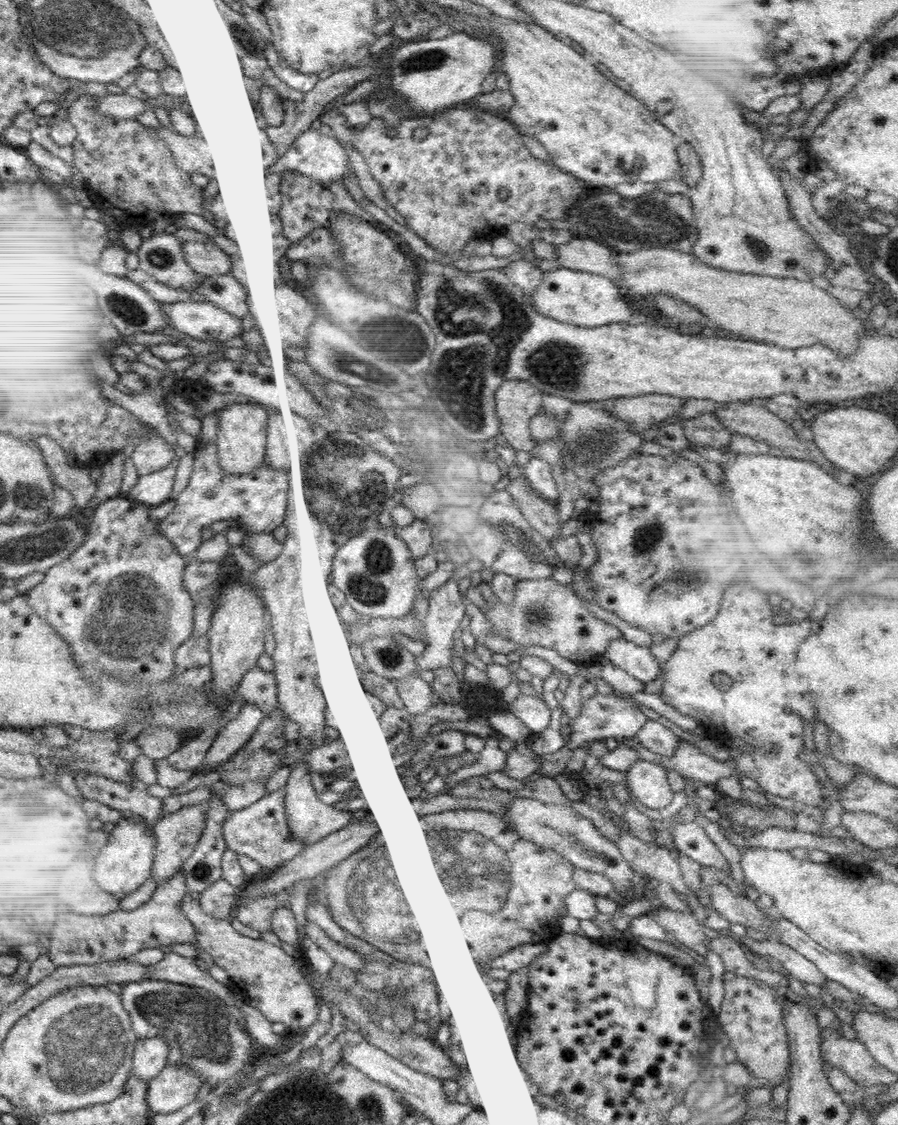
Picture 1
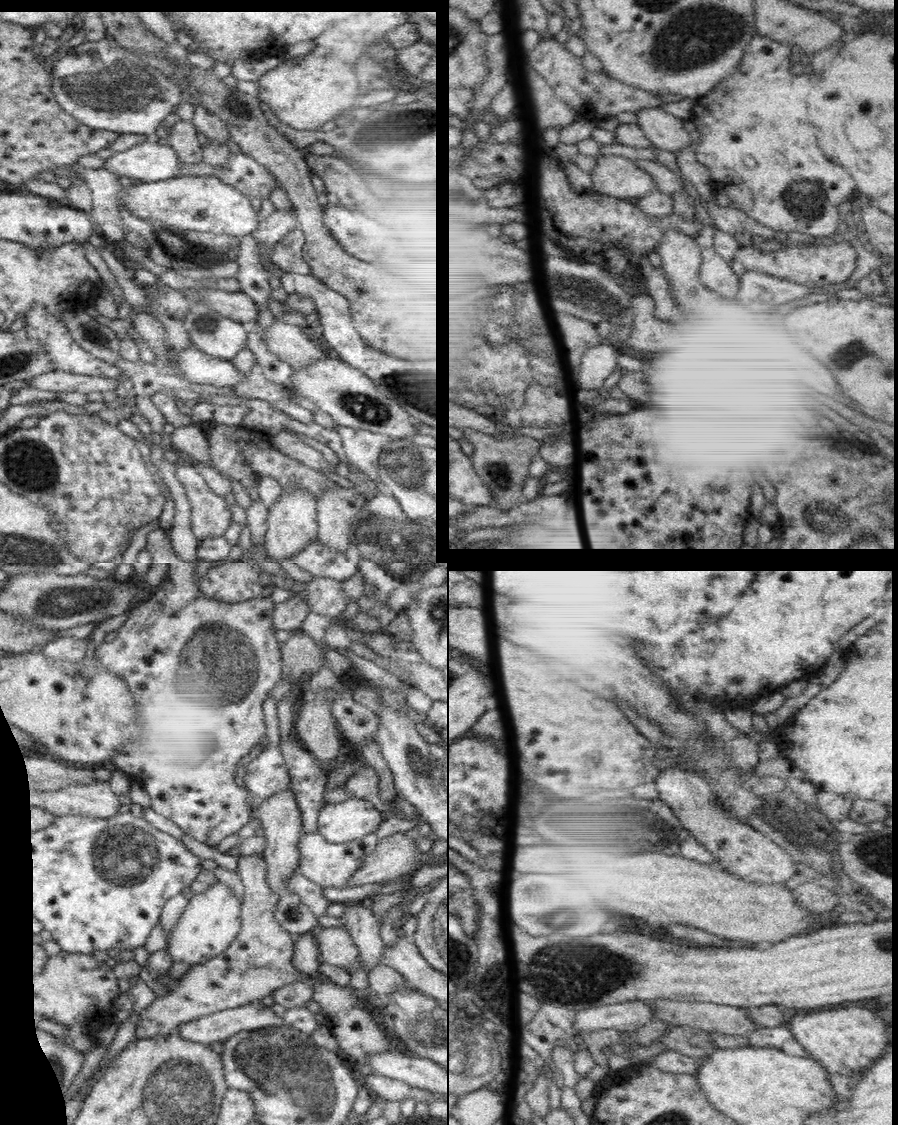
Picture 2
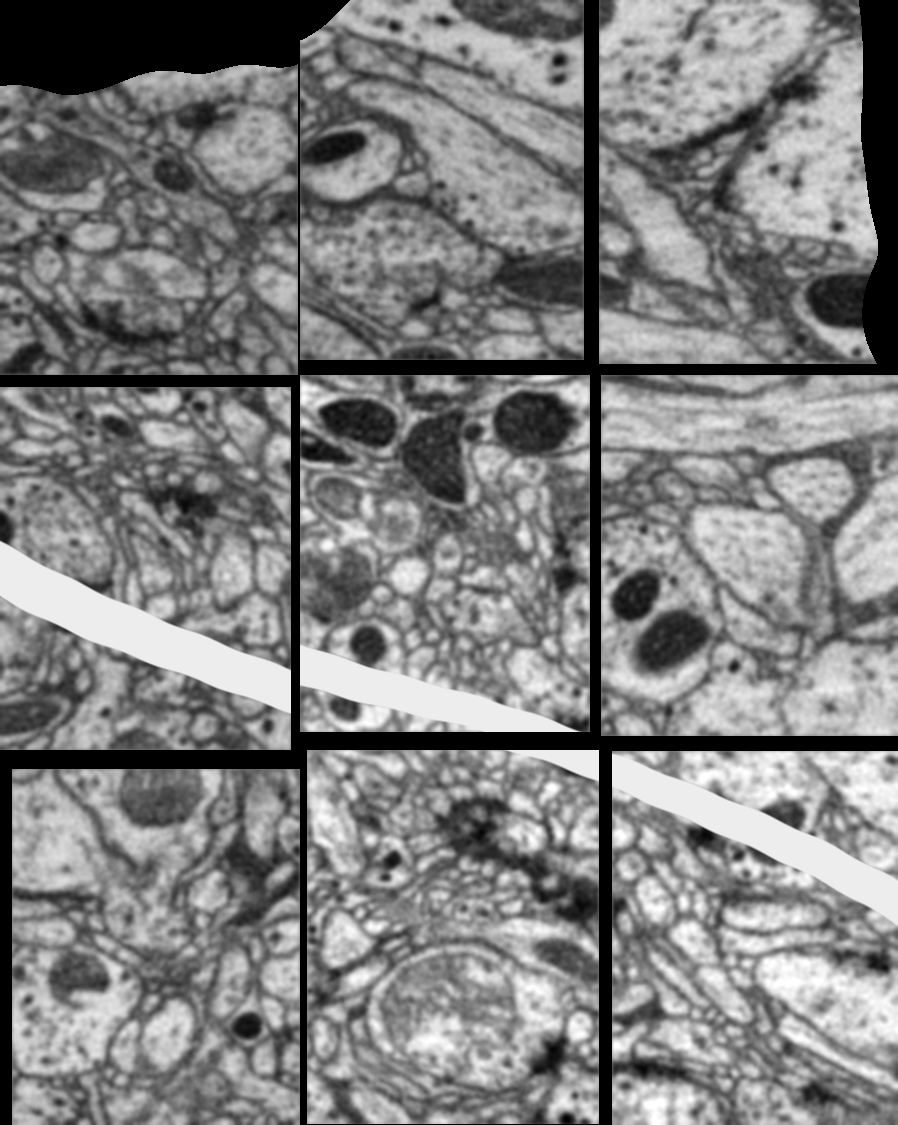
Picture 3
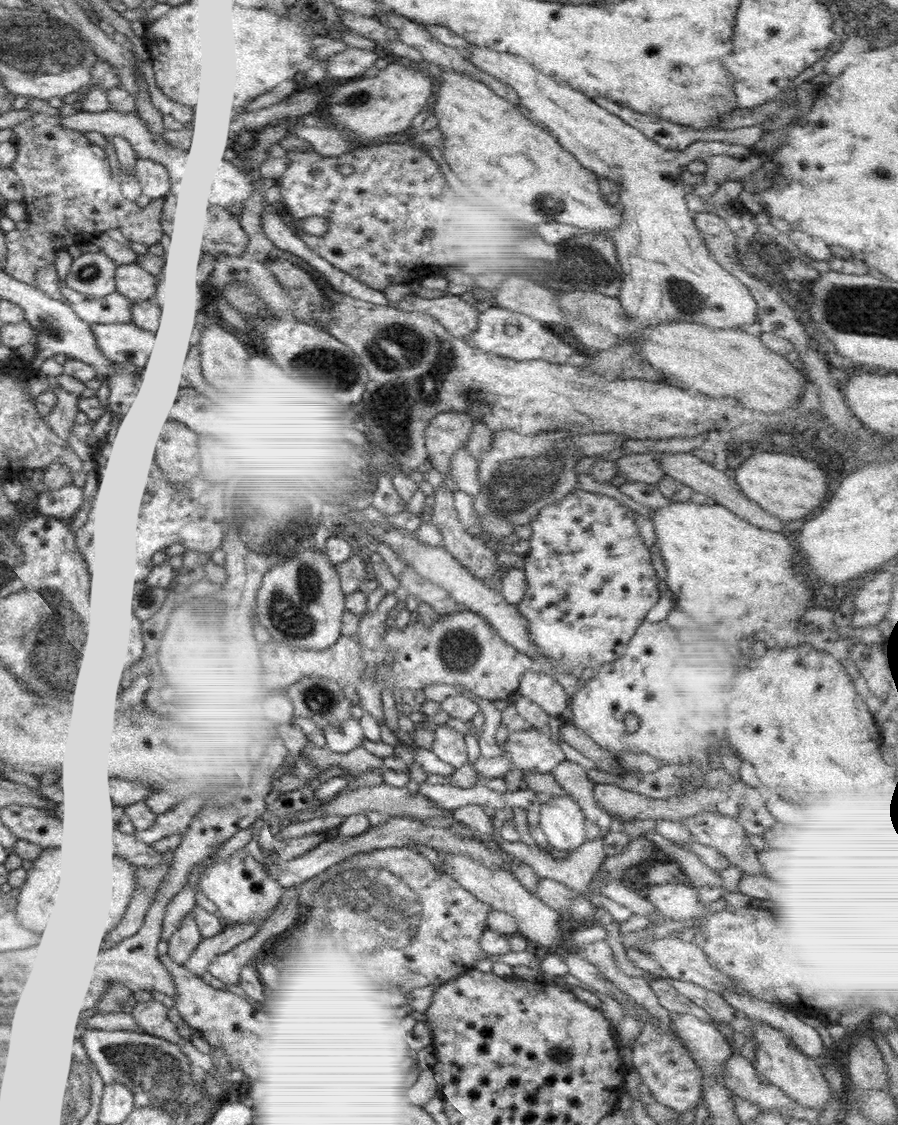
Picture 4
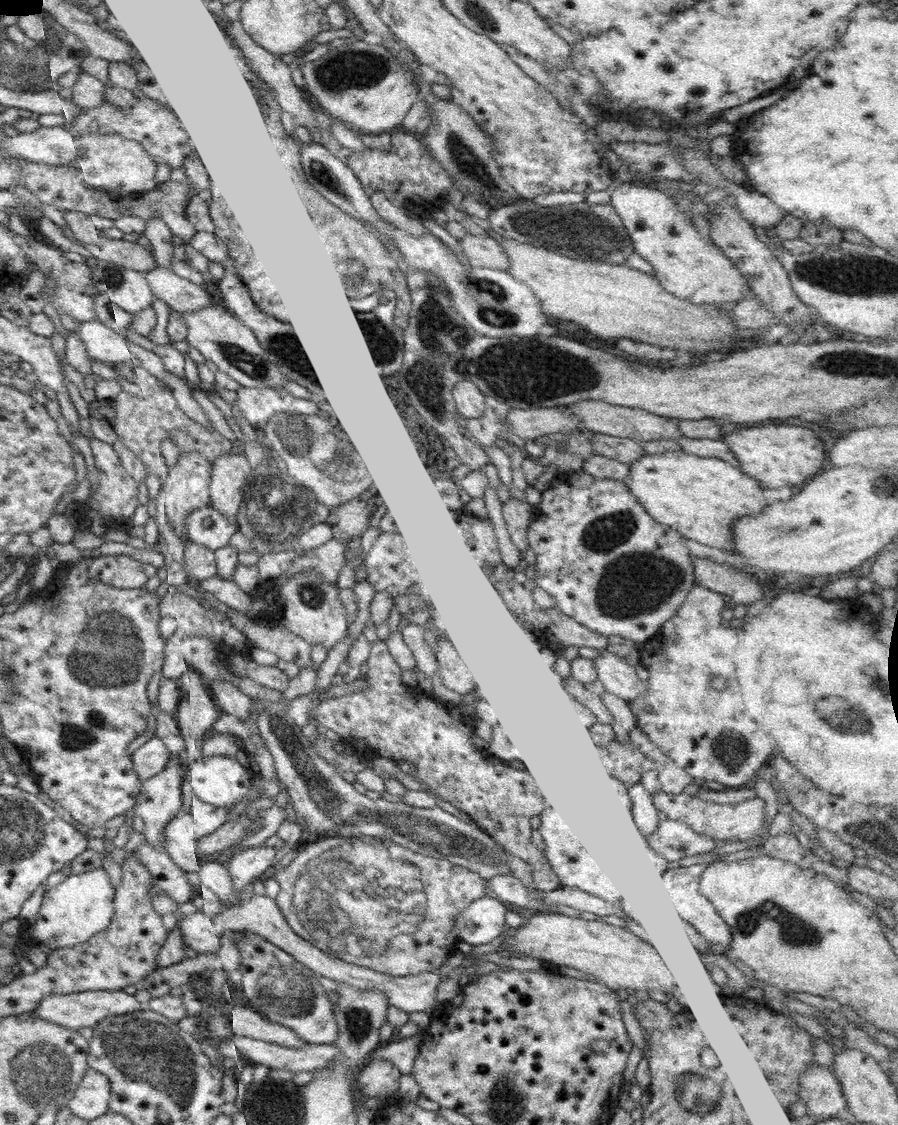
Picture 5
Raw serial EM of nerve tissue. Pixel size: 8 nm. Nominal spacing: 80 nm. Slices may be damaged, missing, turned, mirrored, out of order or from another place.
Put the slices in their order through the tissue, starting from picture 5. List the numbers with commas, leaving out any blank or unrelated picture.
5, 2, 3, 1, 4

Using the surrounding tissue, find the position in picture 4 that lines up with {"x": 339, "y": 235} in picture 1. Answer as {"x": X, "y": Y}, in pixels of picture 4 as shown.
{"x": 259, "y": 268}

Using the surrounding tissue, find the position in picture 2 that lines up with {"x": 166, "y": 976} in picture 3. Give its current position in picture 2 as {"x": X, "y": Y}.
{"x": 214, "y": 857}

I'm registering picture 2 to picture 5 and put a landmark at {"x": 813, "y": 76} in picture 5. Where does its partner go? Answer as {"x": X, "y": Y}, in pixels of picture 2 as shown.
{"x": 847, "y": 660}

